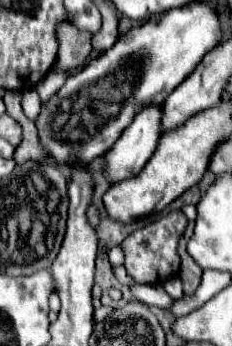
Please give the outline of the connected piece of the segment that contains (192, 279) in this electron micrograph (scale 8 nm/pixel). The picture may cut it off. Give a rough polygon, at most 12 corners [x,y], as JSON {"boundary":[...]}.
{"boundary":[[190,221],[180,237],[178,253],[181,258],[179,277],[183,293],[192,294],[202,270],[187,252],[195,222]]}

